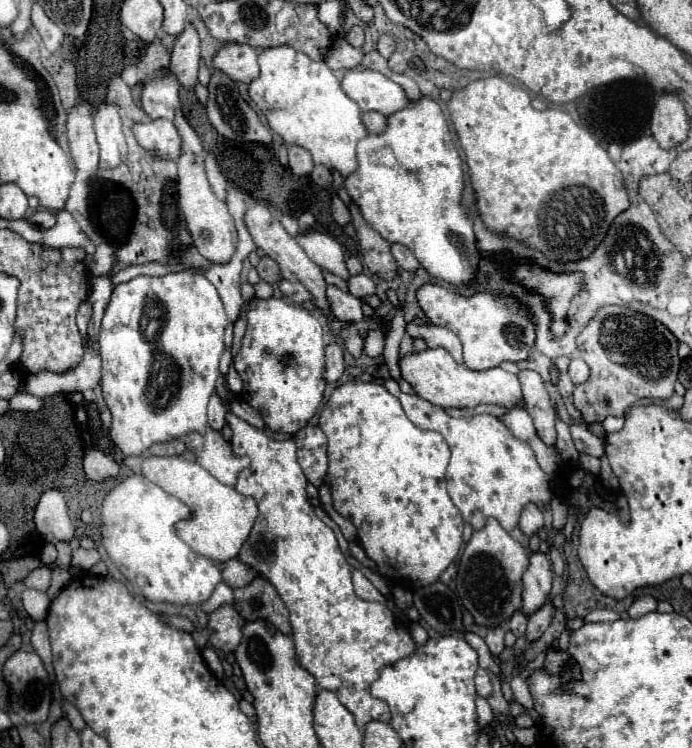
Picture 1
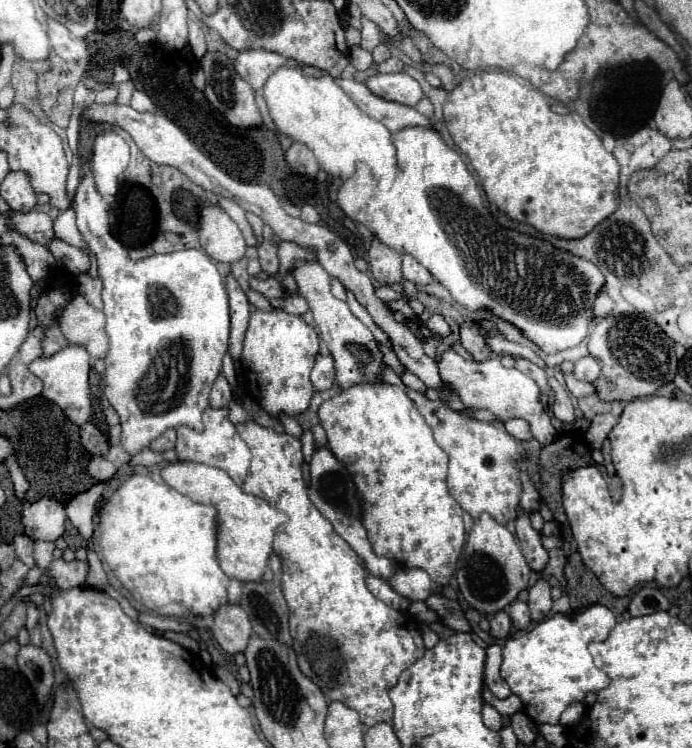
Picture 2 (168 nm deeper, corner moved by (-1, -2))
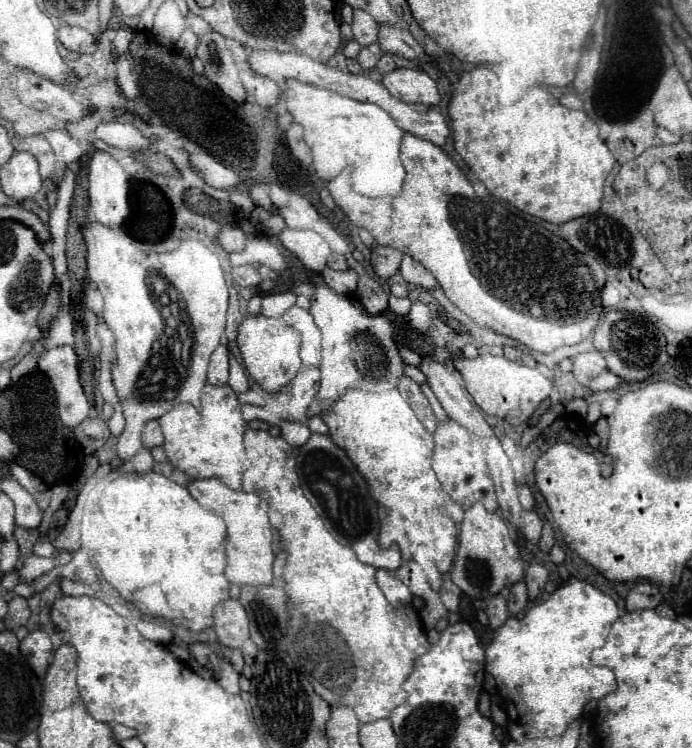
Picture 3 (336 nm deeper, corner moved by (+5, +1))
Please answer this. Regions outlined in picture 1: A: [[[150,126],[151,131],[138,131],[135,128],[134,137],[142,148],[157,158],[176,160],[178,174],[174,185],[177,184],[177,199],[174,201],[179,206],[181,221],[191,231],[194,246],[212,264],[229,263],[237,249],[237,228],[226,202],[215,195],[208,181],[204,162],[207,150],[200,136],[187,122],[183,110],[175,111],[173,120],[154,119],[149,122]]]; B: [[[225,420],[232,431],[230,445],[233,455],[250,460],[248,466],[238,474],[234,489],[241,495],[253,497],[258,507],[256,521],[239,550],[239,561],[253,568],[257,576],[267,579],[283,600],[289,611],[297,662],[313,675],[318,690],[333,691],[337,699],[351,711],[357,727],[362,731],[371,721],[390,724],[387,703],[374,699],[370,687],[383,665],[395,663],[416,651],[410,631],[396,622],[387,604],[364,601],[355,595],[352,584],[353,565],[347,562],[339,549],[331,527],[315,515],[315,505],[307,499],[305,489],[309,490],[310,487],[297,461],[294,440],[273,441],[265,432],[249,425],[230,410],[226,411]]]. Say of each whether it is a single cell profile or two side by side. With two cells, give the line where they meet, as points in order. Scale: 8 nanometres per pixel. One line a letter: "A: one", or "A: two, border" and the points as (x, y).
A: two, border (172, 120), (172, 124), (181, 142), (176, 160)
B: one

